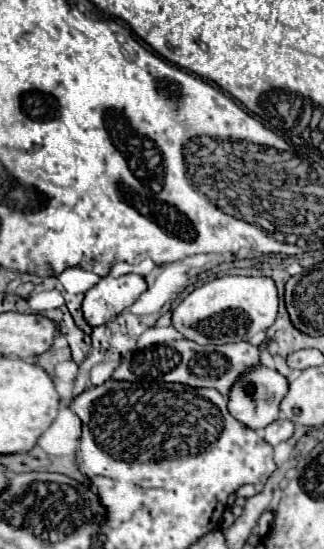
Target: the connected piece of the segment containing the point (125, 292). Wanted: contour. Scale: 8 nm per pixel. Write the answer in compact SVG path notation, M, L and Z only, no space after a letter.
M125 274L119 278L105 276L85 294L85 320L89 324L105 324L123 312L123 308L129 308L145 290L147 282L139 274Z

